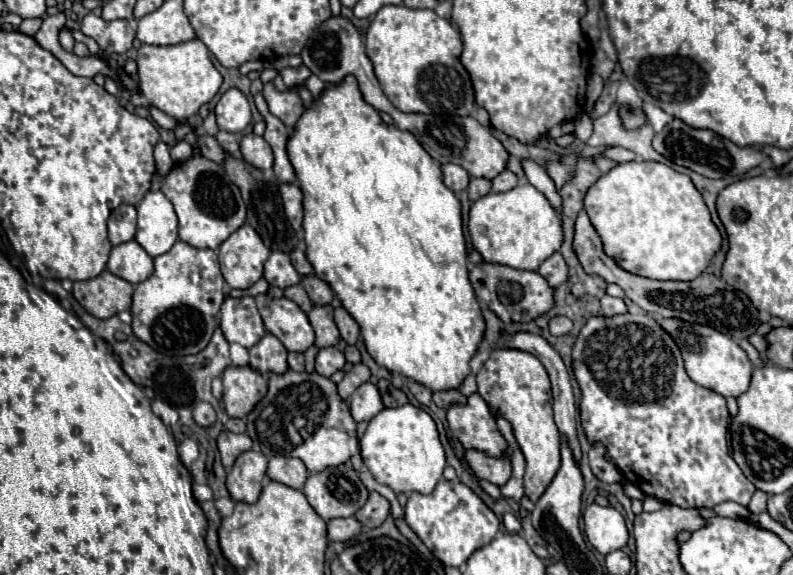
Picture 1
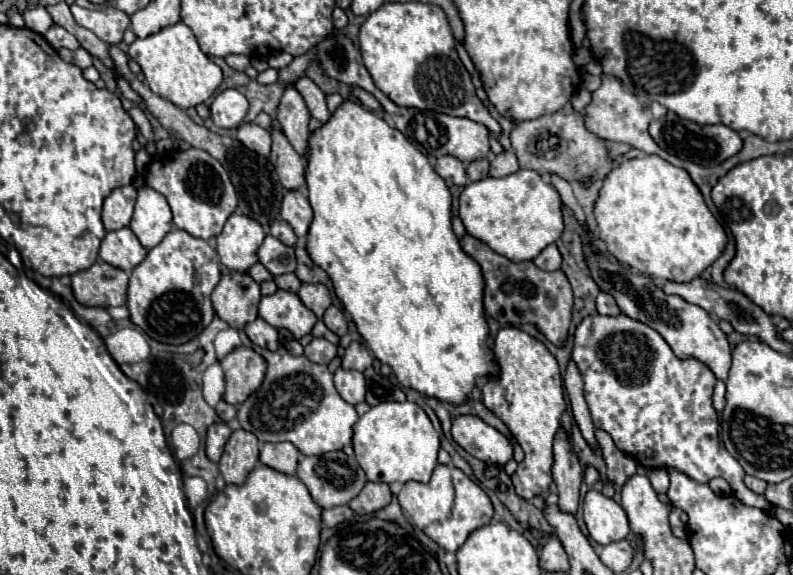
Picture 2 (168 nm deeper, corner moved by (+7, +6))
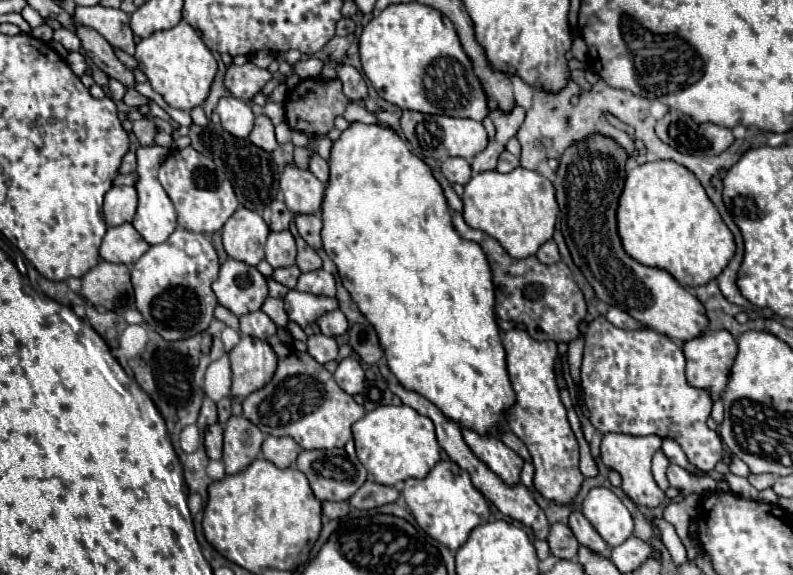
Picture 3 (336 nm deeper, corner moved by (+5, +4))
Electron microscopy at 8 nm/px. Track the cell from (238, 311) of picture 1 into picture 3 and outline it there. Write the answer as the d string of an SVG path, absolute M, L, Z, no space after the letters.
M232 258L220 266L220 274L212 284L212 290L218 302L236 316L258 310L268 296L266 278L254 266Z

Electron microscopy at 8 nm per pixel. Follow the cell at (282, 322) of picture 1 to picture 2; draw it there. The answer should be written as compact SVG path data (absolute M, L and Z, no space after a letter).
M278 290L276 294L262 296L258 316L278 330L284 328L292 332L296 340L310 334L310 330L316 324L316 316L300 302L296 294L286 290Z

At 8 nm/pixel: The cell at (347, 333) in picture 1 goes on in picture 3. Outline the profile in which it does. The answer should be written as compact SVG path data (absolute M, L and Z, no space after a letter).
M332 310L332 312L326 312L324 316L320 316L320 320L316 320L318 326L320 326L320 332L326 334L326 336L338 336L338 334L344 334L348 330L348 322L346 322L346 316L340 312L340 310Z

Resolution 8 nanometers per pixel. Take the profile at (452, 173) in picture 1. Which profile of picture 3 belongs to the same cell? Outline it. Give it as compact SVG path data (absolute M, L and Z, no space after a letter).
M446 158L442 162L442 174L452 184L466 184L472 178L472 168L470 162L464 158Z

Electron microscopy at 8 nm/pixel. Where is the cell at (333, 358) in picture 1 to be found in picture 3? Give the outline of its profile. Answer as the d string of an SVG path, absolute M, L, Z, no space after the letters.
M314 334L314 336L308 338L306 344L308 344L308 354L320 364L326 364L326 362L338 358L338 344L330 336Z

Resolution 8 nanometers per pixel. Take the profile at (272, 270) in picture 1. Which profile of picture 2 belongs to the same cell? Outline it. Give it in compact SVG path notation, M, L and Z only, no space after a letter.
M266 236L260 250L258 250L258 258L262 262L262 266L272 274L272 276L280 276L280 274L288 274L296 270L296 258L294 258L294 250L284 246L278 238L274 236Z

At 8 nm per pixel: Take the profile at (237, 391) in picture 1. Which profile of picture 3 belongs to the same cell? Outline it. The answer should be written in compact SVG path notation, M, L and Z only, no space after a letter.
M242 336L230 350L232 362L232 396L246 398L254 390L260 390L276 372L278 356L272 346L252 336Z

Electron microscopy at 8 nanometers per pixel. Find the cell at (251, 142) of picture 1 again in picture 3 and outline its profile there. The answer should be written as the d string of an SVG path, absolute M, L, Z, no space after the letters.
M260 114L256 116L256 124L254 124L254 130L250 132L248 136L252 140L252 144L256 144L258 148L264 148L266 152L274 152L278 148L278 142L276 142L276 136L274 136L274 124L268 116Z

